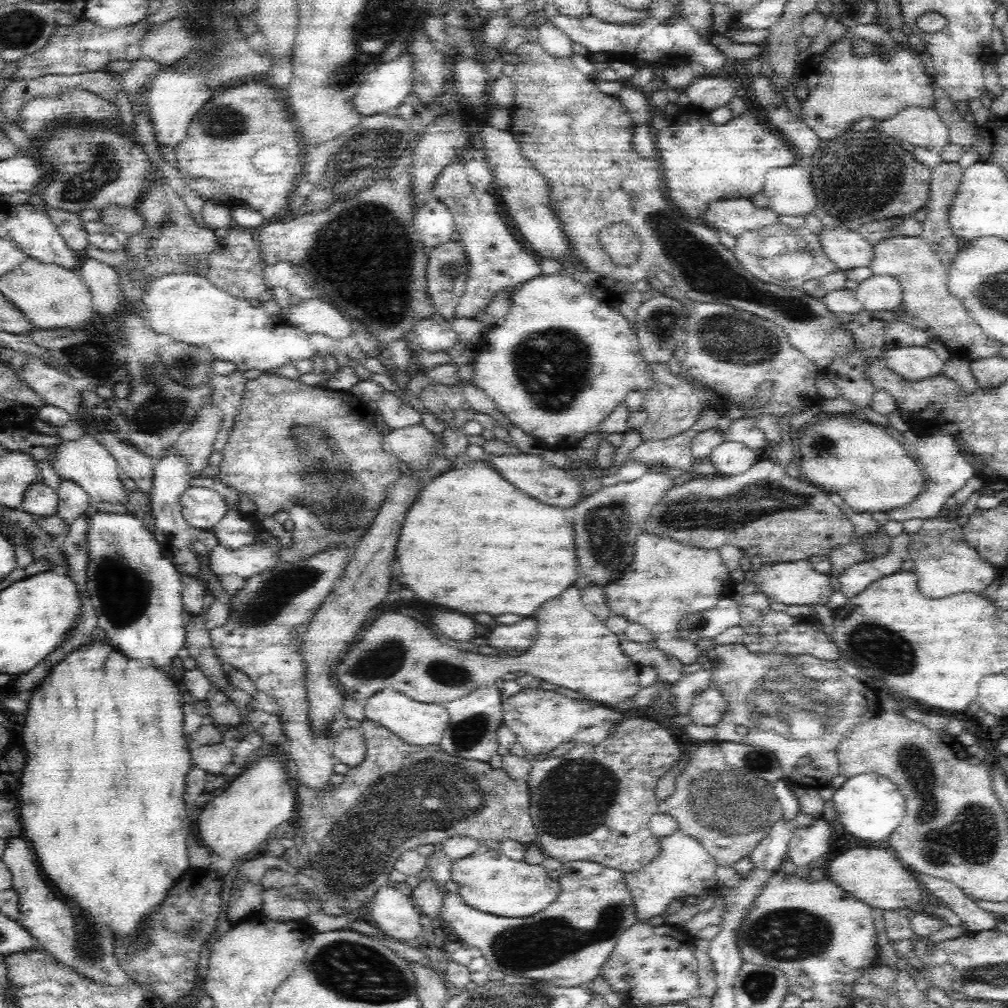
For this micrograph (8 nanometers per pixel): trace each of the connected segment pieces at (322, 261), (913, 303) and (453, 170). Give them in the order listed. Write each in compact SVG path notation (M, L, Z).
M408 170L400 174L396 180L385 176L372 182L372 188L362 188L357 195L350 196L350 200L334 201L325 209L309 211L289 222L269 222L258 228L255 235L266 265L282 261L300 264L312 276L317 298L324 296L326 302L334 306L346 306L340 308L340 312L348 312L350 316L358 318L367 332L374 334L372 337L379 349L389 349L395 341L404 339L421 319L438 320L438 317L426 284L428 251L413 223L416 210L410 189L413 186L411 172Z
M922 236L884 239L877 245L873 245L873 249L874 258L869 264L873 274L888 275L898 279L902 287L902 307L906 315L924 322L927 326L925 329L932 340L942 341L953 355L970 361L998 355L998 350L1003 344L989 339L982 332L980 325L973 323L964 308L962 299L950 294L948 266L942 264Z
M456 157L438 176L433 196L438 199L453 216L456 238L462 243L468 264L467 281L460 297L454 319L476 319L485 314L492 299L506 290L509 293L526 284L528 280L542 275L540 259L536 254L522 252L522 246L508 232L508 226L498 214L496 198L474 188L467 180L465 161L467 158Z

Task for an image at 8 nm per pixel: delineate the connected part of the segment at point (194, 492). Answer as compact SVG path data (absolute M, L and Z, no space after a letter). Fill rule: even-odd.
M188 487L179 500L185 522L193 531L213 531L228 513L224 497L207 487Z

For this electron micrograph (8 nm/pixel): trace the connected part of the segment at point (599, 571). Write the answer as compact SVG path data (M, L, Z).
M650 471L637 480L602 487L567 511L573 521L573 530L576 530L578 566L580 572L591 581L590 584L604 588L624 574L634 560L636 540L642 534L644 522L660 499L673 487L672 479L671 474Z

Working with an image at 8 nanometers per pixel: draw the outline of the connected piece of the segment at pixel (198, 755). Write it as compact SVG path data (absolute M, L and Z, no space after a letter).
M218 742L190 750L192 764L205 770L207 773L222 774L226 768L236 760L233 745L226 742Z

